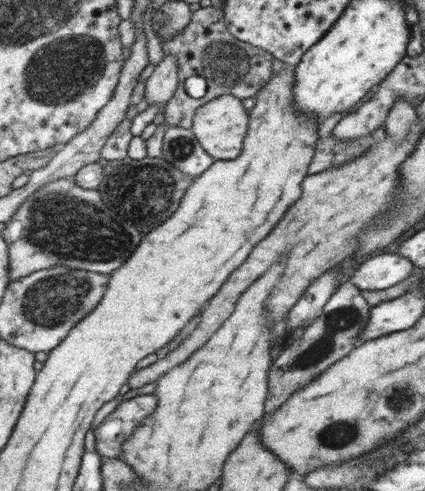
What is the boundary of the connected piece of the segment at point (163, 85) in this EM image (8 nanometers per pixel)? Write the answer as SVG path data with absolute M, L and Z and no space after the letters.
M164 56L159 64L153 67L152 73L146 78L144 98L148 106L165 104L177 86L177 73L180 71L174 56Z

